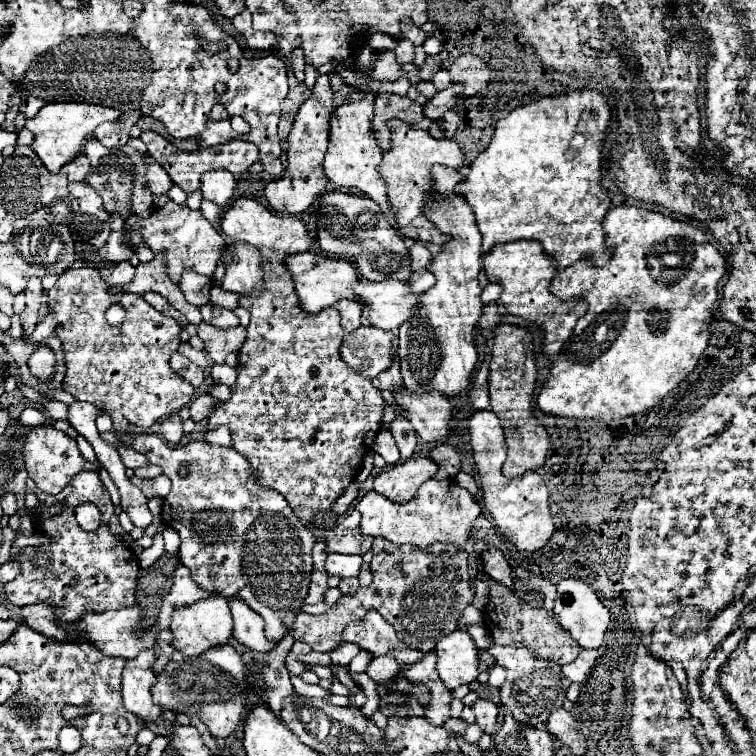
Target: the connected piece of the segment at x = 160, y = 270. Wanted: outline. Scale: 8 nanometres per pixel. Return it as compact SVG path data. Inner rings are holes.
M155 255L155 259L151 263L141 263L137 265L135 269L135 277L131 283L127 283L127 287L109 287L113 293L137 293L137 295L143 295L147 291L155 291L159 295L163 295L165 299L169 299L169 303L181 311L189 323L193 325L199 325L203 319L201 319L201 313L195 305L187 303L185 297L183 297L183 291L179 291L179 285L175 285L167 273L165 273L167 265L165 265L165 259L163 255Z

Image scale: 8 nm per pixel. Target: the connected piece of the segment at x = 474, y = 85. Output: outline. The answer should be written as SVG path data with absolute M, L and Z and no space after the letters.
M459 55L445 60L442 66L449 69L453 83L463 85L463 95L465 97L483 93L487 89L487 85L489 85L491 71L475 55Z

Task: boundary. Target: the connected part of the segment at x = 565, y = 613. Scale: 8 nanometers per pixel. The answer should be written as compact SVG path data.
M569 579L567 583L557 585L557 599L555 599L553 615L557 617L559 627L563 627L567 633L571 633L571 637L583 649L599 649L603 643L603 637L605 637L605 631L609 629L609 621L611 621L607 607L603 607L597 593L581 579Z

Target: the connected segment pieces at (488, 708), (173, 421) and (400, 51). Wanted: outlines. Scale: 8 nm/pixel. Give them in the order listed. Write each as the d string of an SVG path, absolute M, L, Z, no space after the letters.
M477 699L473 705L473 715L475 715L475 723L487 733L493 735L495 733L495 723L497 723L497 715L499 715L499 707L487 699Z
M175 413L171 417L167 417L161 425L159 425L159 435L163 435L163 439L171 445L177 445L183 439L183 431L181 431L183 423L181 417Z
M401 39L399 45L395 47L395 57L397 57L397 63L403 65L403 63L409 63L413 59L413 53L415 53L415 47L411 41L407 39Z

